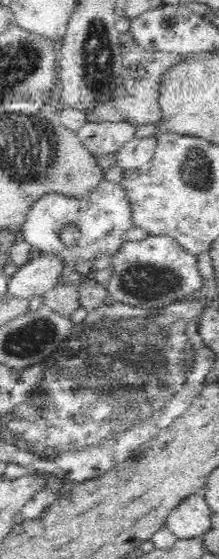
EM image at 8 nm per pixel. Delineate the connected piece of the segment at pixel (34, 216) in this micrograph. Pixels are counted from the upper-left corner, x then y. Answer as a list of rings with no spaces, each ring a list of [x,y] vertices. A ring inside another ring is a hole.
[[[103,182],[96,188],[96,190],[90,192],[86,197],[70,197],[64,194],[50,193],[40,197],[29,211],[27,220],[22,226],[23,239],[31,246],[35,246],[41,250],[41,252],[56,253],[56,255],[62,255],[64,261],[66,261],[66,272],[60,276],[58,284],[64,284],[64,282],[71,282],[80,286],[82,274],[79,274],[75,266],[78,265],[78,260],[91,260],[93,261],[100,256],[106,258],[113,257],[113,254],[120,248],[120,245],[124,242],[122,240],[123,235],[132,228],[132,208],[130,206],[129,198],[126,197],[124,189],[120,184],[114,184],[114,182]],[[69,227],[76,227],[76,231],[79,232],[77,239],[73,243],[66,243],[62,239],[62,231]]]

